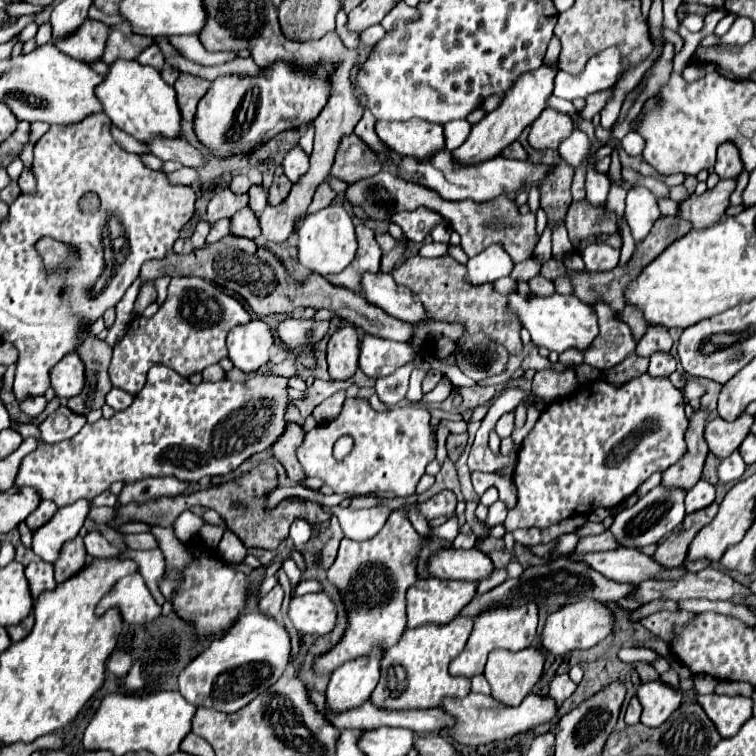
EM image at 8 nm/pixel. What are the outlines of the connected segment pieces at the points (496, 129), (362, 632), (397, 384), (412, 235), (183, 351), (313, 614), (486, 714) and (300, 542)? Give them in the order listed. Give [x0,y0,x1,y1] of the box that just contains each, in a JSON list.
[[452,64,560,164],[314,506,426,674],[376,364,414,408],[388,208,446,242],[108,276,250,396],[290,594,336,636],[440,692,558,746],[290,520,312,548]]

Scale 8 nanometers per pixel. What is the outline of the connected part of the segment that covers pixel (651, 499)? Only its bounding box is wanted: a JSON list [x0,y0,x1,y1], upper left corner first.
[610,486,686,548]

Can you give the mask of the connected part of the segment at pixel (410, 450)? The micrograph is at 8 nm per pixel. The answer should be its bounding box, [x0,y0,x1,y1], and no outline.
[298,398,436,496]

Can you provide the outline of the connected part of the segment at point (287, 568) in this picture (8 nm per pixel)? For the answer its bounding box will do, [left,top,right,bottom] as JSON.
[282,558,300,596]

